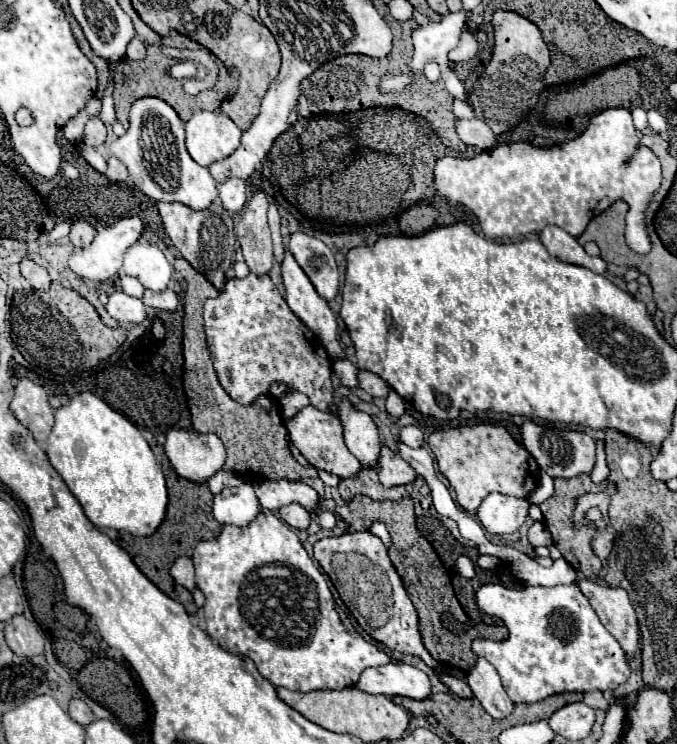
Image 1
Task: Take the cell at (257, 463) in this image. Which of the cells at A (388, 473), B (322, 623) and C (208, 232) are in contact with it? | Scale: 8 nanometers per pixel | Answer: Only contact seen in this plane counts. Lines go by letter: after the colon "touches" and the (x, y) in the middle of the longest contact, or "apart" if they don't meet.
A: apart
B: apart
C: touches (198, 272)

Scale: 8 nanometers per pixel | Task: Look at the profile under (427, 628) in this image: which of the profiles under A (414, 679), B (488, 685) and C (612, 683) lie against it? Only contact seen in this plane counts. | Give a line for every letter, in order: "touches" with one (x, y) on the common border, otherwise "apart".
A: apart
B: touches (472, 667)
C: touches (489, 639)

